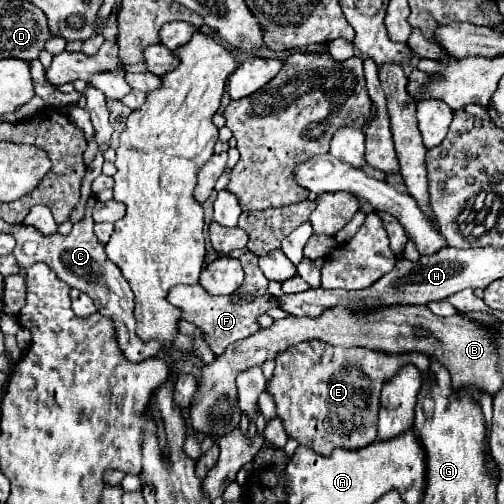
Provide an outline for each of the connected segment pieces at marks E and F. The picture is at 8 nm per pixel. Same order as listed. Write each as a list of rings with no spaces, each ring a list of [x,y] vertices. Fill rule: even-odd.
[[[320,340],[300,342],[276,356],[274,376],[268,380],[268,390],[276,402],[276,414],[282,418],[290,438],[328,456],[334,448],[364,448],[376,440],[380,390],[404,364],[414,364],[424,375],[429,372],[430,357],[420,352],[388,354],[368,348],[338,348]]]
[[[246,252],[240,256],[240,262],[246,272],[246,278],[244,278],[242,286],[238,288],[238,292],[228,296],[230,300],[222,298],[222,296],[210,296],[206,292],[200,294],[202,288],[198,284],[196,286],[182,284],[182,286],[176,286],[168,292],[168,302],[182,310],[184,320],[196,324],[204,332],[204,338],[210,344],[214,354],[222,354],[232,342],[238,342],[238,340],[248,338],[254,332],[258,332],[260,330],[258,318],[262,314],[266,314],[270,308],[278,306],[278,300],[268,292],[268,278],[258,268],[258,256],[252,252]]]

